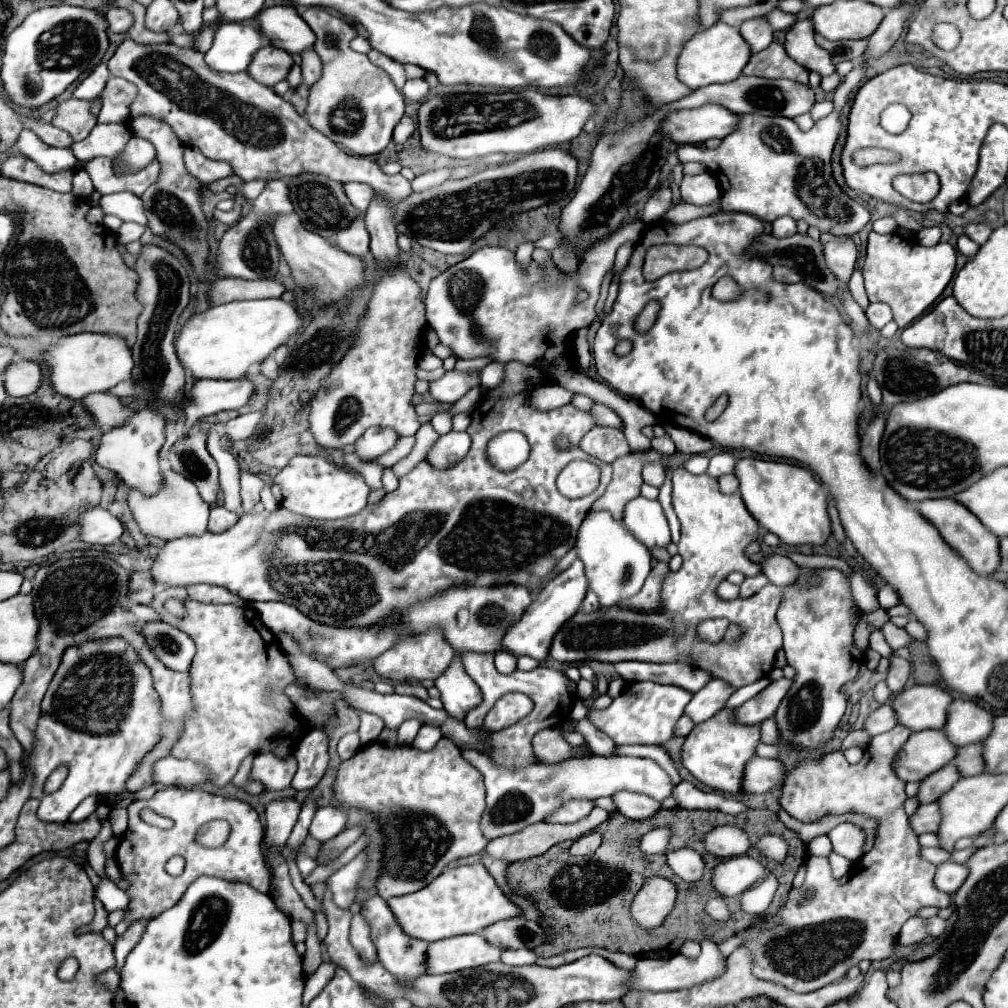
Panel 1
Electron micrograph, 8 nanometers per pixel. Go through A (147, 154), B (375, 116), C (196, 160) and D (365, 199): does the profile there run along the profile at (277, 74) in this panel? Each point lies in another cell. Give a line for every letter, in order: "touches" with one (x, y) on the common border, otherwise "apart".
A: apart
B: apart
C: apart
D: apart

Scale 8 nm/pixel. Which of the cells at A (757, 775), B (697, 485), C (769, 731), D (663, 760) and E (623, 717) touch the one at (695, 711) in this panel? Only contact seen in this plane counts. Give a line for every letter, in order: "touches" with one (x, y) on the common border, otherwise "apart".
A: apart
B: touches (724, 682)
C: apart
D: apart
E: touches (687, 704)

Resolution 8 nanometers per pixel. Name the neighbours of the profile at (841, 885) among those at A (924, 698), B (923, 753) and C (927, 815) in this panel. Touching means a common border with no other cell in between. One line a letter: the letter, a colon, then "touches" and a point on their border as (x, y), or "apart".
A: touches (904, 726)
B: touches (895, 757)
C: touches (910, 827)

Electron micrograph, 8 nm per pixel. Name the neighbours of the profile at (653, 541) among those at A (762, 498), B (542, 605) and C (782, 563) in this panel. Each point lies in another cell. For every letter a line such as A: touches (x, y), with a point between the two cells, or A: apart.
A: apart
B: apart
C: apart

